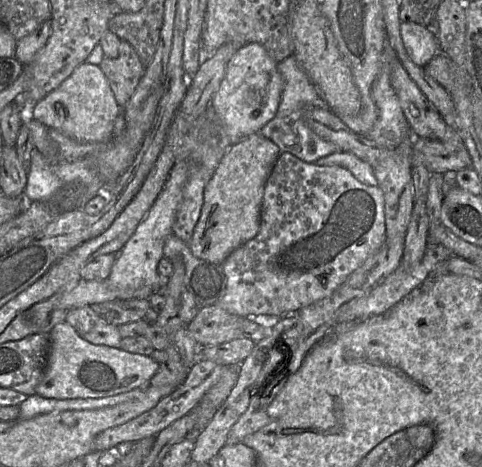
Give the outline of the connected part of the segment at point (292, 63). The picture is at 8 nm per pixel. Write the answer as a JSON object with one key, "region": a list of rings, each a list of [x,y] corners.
{"region":[[[295,57],[285,58],[284,61],[278,63],[277,68],[284,80],[281,101],[275,117],[262,127],[259,133],[272,140],[279,147],[281,153],[291,153],[309,163],[314,163],[332,153],[341,152],[335,144],[319,137],[304,120],[303,116],[306,110],[327,106],[320,92]]]}

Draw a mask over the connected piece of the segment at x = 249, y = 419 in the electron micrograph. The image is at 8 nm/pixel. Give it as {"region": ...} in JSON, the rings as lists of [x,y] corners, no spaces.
{"region":[[[259,390],[251,399],[247,410],[240,416],[231,428],[227,445],[242,443],[243,439],[266,426],[269,422],[267,408],[273,401],[273,397],[263,397]]]}

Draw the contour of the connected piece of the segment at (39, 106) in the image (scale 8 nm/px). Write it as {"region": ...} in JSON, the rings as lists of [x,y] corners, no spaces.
{"region":[[[85,60],[57,88],[31,105],[27,118],[40,122],[49,130],[59,131],[77,142],[100,144],[114,137],[120,109],[99,65]]]}

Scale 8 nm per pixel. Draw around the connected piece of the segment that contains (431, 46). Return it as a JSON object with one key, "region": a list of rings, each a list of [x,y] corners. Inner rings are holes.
{"region":[[[401,23],[401,37],[409,58],[424,67],[439,52],[439,44],[434,30],[423,24]]]}

